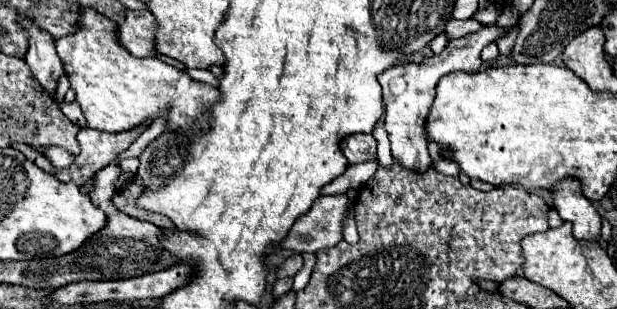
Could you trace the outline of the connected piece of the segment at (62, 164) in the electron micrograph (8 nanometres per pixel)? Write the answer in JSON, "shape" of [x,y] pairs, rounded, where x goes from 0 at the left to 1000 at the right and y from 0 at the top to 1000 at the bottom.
{"shape":[[[79,472],[70,495],[86,537],[96,547],[110,544],[120,528],[120,505],[96,472]]]}

